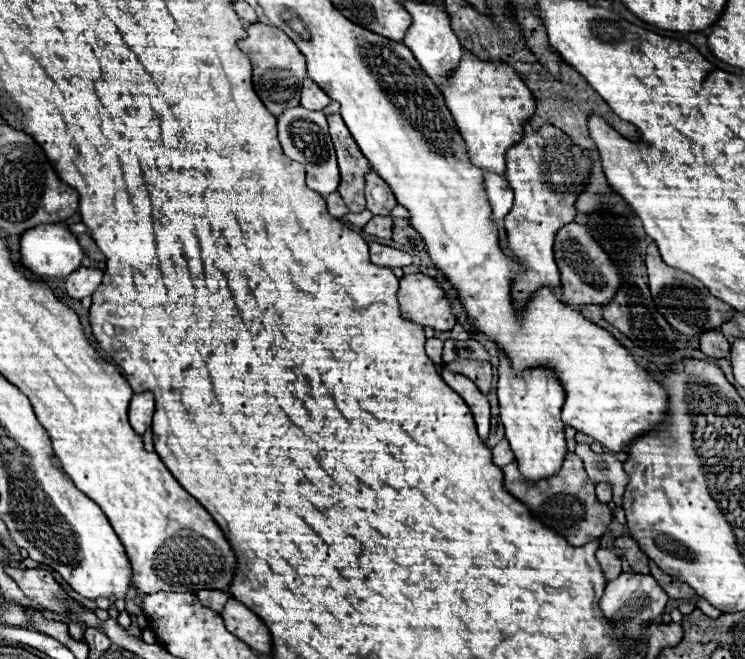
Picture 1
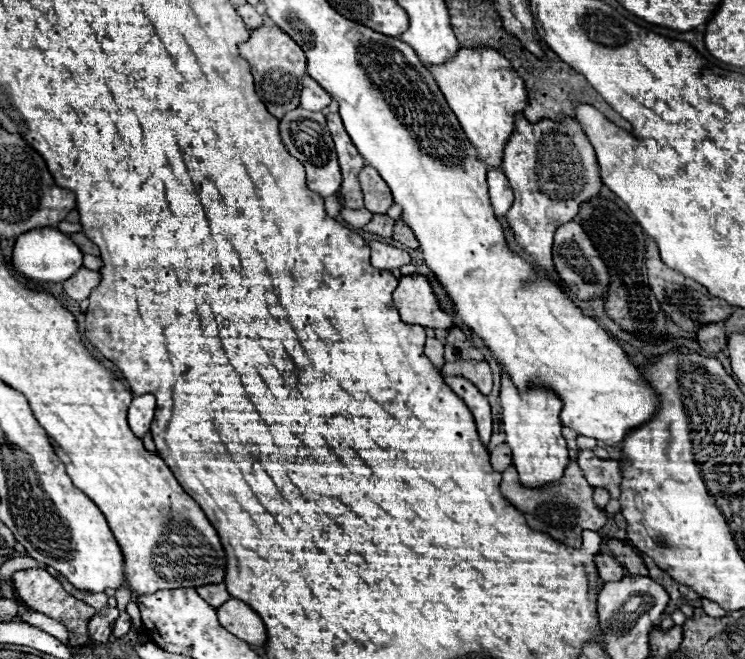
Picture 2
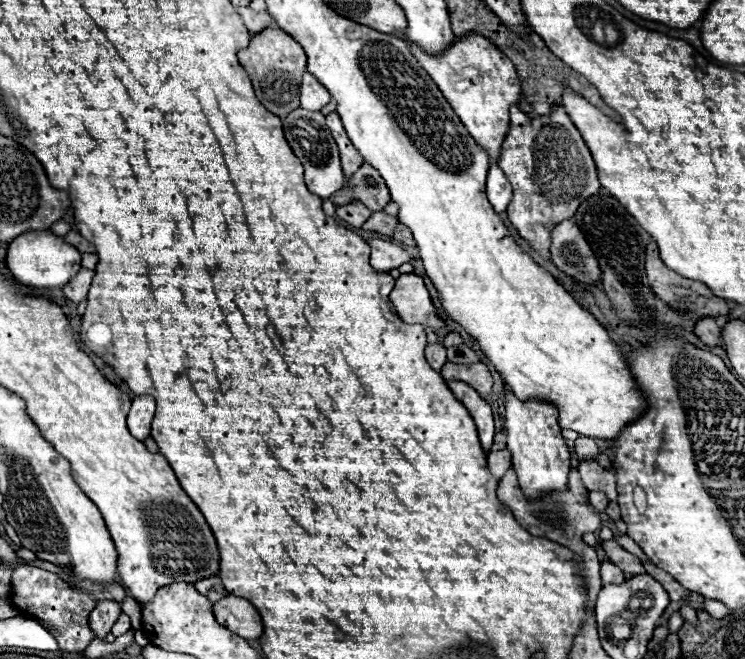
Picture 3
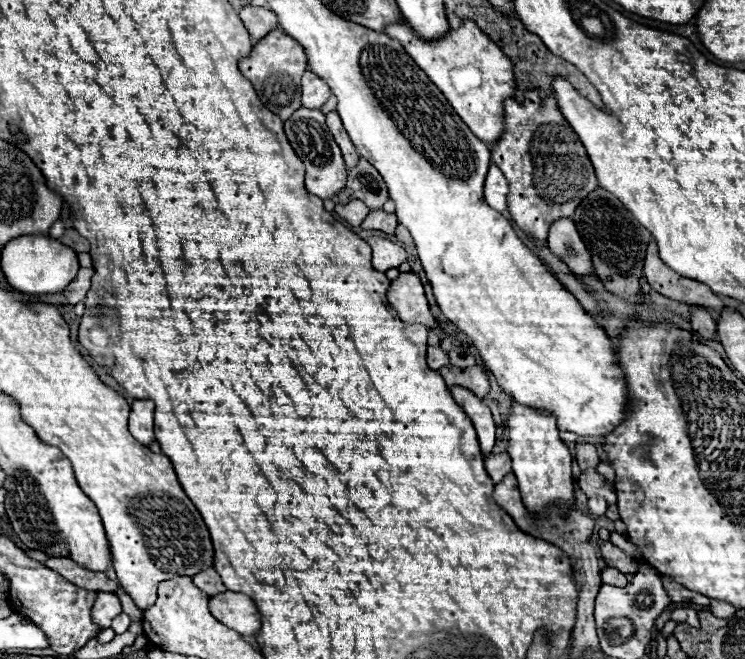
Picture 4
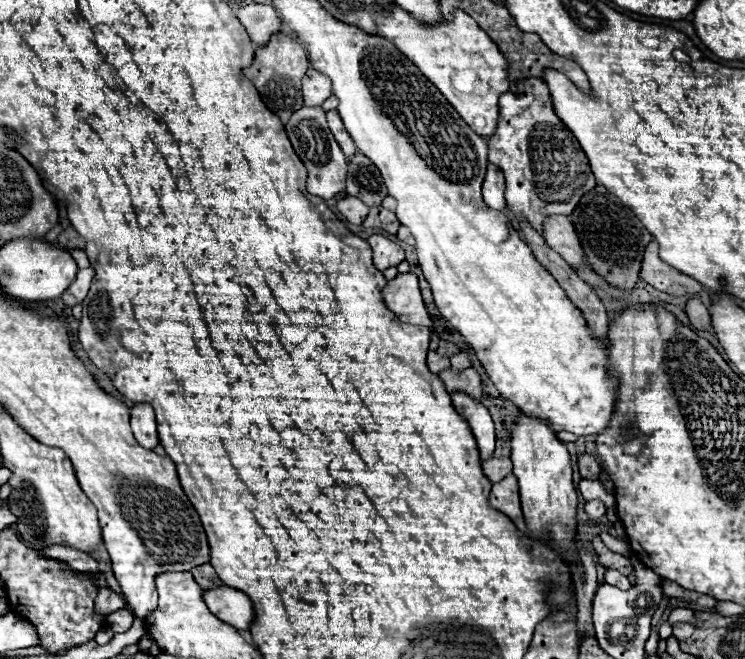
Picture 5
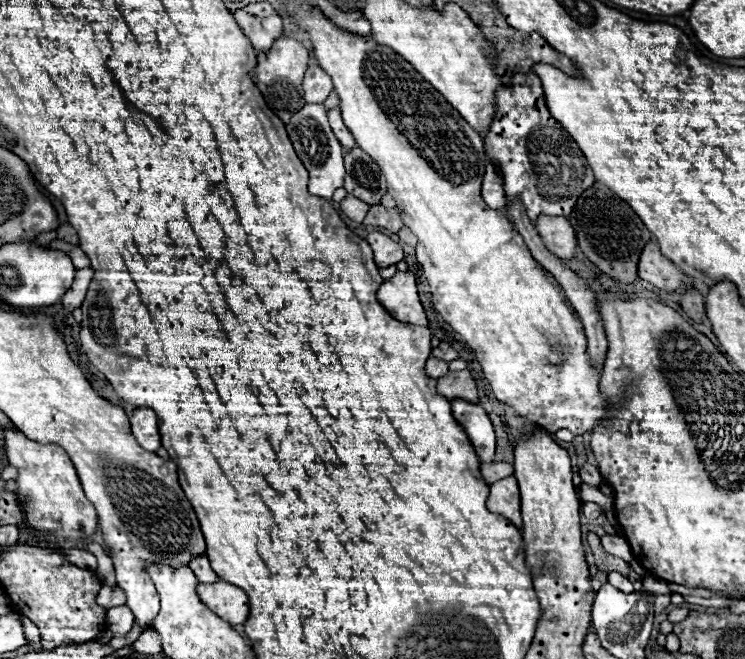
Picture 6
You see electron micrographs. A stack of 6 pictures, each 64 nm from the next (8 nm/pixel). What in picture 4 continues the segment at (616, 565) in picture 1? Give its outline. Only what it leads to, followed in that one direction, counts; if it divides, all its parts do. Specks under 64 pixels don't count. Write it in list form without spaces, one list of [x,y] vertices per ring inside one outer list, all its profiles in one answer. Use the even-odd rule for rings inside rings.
[[[606,566],[606,568],[602,570],[602,582],[608,582],[608,584],[612,584],[612,586],[626,586],[626,584],[628,584],[626,576],[624,576],[622,572],[614,570],[612,566]]]

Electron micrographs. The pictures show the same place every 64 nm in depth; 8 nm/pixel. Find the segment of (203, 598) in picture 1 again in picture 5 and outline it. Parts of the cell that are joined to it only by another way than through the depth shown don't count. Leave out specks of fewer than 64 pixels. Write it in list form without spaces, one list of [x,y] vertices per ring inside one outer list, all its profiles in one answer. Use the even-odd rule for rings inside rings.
[[[210,564],[194,568],[192,574],[194,574],[194,580],[202,586],[202,590],[214,590],[214,588],[222,586],[222,580],[218,578],[218,574],[214,572],[214,568]]]

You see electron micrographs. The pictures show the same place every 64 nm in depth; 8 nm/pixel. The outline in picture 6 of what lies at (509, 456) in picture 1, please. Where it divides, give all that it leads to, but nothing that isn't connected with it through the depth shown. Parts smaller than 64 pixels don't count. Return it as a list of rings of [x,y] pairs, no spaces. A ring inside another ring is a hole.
[[[482,462],[480,472],[482,472],[482,476],[488,484],[494,484],[494,482],[506,478],[506,476],[512,476],[512,464],[508,464],[508,462],[488,462],[488,464],[484,464]]]

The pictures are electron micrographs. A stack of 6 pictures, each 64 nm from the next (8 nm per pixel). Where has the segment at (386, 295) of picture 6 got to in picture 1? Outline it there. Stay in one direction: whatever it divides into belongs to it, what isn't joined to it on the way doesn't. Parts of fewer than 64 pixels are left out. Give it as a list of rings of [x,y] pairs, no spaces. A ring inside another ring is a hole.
[[[406,274],[400,278],[398,302],[404,318],[416,324],[430,326],[440,332],[448,332],[456,324],[446,292],[426,274]]]

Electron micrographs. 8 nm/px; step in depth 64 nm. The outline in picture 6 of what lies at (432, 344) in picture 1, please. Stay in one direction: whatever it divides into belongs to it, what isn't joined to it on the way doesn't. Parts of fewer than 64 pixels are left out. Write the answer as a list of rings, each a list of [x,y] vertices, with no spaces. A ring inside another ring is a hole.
[[[430,354],[428,362],[426,362],[426,374],[428,374],[430,378],[440,378],[440,376],[448,374],[448,362],[438,360],[436,356],[432,356],[432,354]]]

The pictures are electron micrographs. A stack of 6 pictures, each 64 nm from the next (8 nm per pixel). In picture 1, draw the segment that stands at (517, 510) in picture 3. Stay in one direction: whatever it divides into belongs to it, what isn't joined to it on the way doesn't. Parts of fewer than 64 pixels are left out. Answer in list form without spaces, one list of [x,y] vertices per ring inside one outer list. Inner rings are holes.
[[[566,452],[564,464],[558,474],[536,480],[536,482],[524,480],[516,462],[506,464],[502,470],[504,470],[506,490],[512,496],[516,496],[518,500],[522,500],[540,522],[558,522],[558,524],[546,524],[546,526],[550,526],[552,530],[562,534],[572,546],[584,546],[590,540],[602,538],[606,534],[608,524],[612,522],[614,514],[606,504],[598,502],[598,498],[594,494],[596,484],[588,478],[582,460],[574,452]]]

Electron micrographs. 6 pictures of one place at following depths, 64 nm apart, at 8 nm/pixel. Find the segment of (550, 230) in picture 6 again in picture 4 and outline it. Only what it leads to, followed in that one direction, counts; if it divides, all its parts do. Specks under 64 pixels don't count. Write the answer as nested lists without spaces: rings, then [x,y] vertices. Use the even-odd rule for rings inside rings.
[[[570,218],[556,220],[550,226],[548,234],[548,248],[554,256],[558,256],[572,274],[576,276],[592,276],[594,266],[590,262],[590,252],[586,250],[586,244],[582,242],[574,222]]]

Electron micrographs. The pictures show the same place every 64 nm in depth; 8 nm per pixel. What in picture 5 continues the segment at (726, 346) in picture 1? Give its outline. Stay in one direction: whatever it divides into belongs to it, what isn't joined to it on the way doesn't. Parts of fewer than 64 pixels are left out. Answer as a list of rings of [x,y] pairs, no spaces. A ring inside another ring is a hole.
[[[698,298],[688,300],[688,304],[686,304],[686,314],[688,314],[688,318],[690,318],[690,322],[692,322],[692,326],[694,326],[696,330],[706,330],[706,332],[712,330],[710,310],[708,310]]]

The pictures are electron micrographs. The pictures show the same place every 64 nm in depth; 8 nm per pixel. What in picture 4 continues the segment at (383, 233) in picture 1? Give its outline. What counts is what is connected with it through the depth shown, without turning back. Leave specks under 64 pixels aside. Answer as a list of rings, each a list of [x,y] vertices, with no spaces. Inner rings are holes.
[[[372,210],[366,220],[362,222],[364,230],[380,230],[386,234],[394,234],[394,228],[398,226],[396,214],[388,214],[384,210]]]

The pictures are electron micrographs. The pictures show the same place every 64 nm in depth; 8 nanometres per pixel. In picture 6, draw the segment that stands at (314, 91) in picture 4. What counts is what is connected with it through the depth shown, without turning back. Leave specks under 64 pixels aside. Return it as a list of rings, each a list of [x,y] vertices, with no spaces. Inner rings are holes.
[[[310,66],[306,70],[306,76],[304,76],[304,100],[308,104],[322,104],[332,90],[334,90],[332,78],[320,66]]]

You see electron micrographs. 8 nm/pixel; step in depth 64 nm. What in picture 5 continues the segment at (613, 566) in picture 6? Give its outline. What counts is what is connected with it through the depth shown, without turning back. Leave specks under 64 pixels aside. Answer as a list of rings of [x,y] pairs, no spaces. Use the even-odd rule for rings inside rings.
[[[594,536],[594,538],[592,538],[592,546],[594,546],[596,554],[598,554],[598,562],[600,562],[604,568],[618,570],[618,572],[622,572],[622,574],[626,574],[626,576],[634,570],[634,568],[632,568],[630,558],[620,556],[620,554],[614,554],[612,550],[608,550],[608,548],[604,546],[604,542],[602,542],[598,536]]]

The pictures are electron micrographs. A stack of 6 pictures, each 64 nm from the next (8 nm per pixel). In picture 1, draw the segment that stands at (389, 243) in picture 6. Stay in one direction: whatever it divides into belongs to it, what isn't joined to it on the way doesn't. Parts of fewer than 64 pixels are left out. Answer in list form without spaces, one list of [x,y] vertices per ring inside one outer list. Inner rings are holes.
[[[370,242],[370,260],[372,260],[372,264],[386,266],[386,268],[396,268],[396,266],[404,268],[404,266],[412,264],[410,254],[384,246],[384,244],[376,244],[376,242]]]

